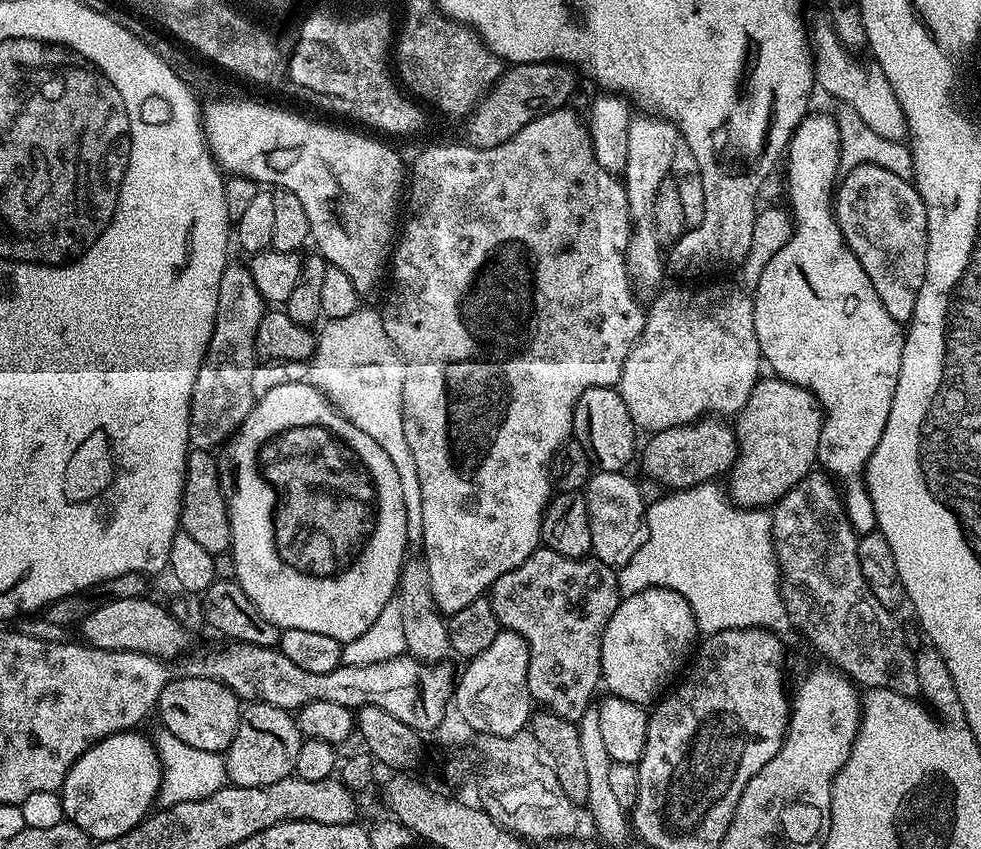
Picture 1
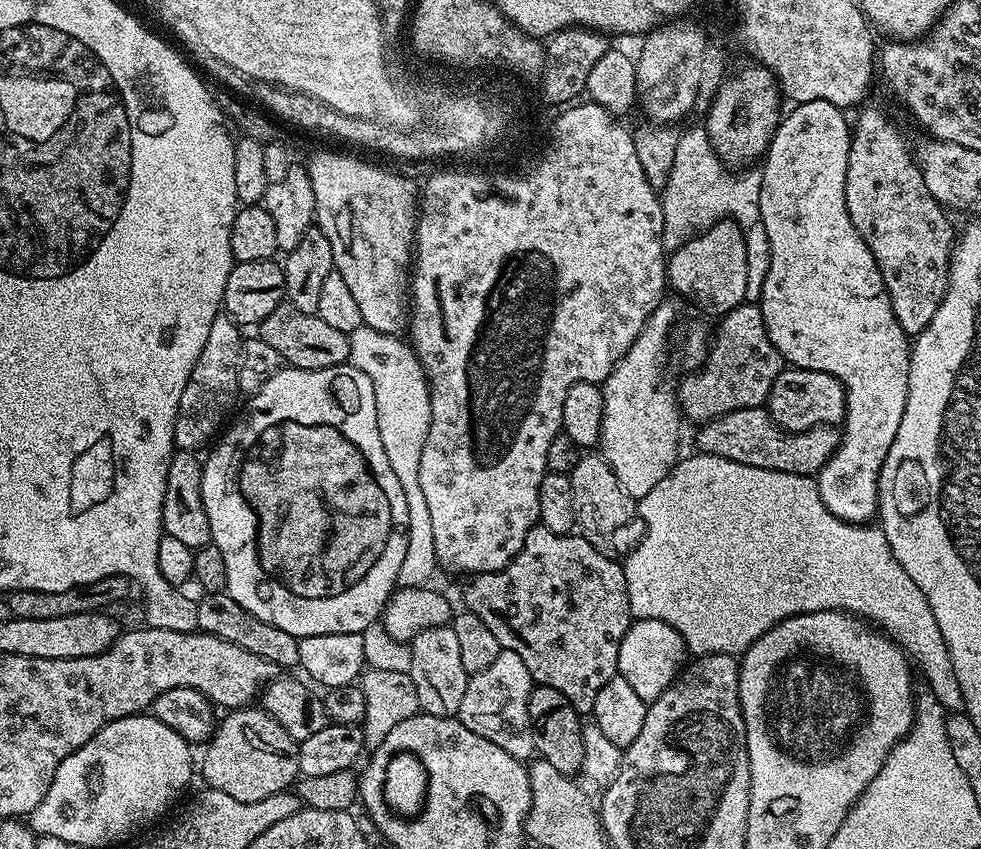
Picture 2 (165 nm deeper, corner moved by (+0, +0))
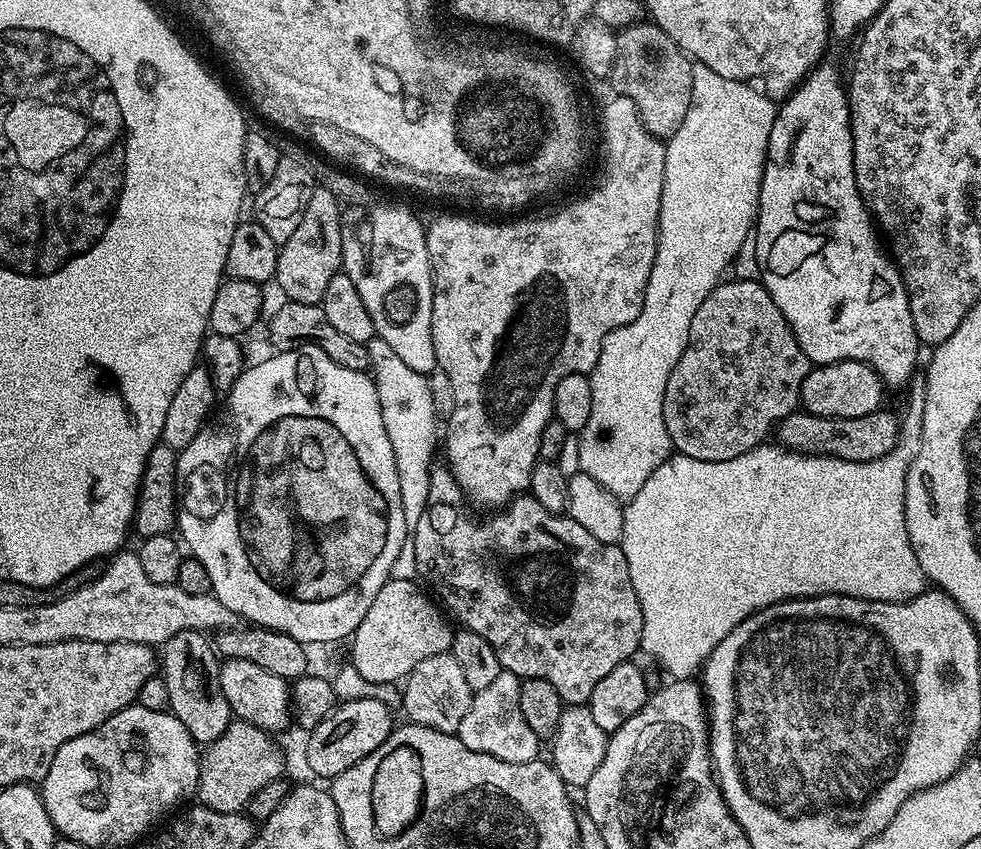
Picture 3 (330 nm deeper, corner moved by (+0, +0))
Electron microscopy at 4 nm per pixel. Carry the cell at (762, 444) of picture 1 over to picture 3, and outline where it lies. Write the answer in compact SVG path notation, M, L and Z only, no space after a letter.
M839 360L813 367L806 374L800 391L803 411L822 418L862 418L881 411L886 385L880 375L861 360Z

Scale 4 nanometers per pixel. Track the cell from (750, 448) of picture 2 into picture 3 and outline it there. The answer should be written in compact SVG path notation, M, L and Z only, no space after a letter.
M803 410L789 414L778 426L779 443L809 456L837 456L850 462L870 462L890 454L900 441L902 424L892 412L871 412L862 418L822 418Z

